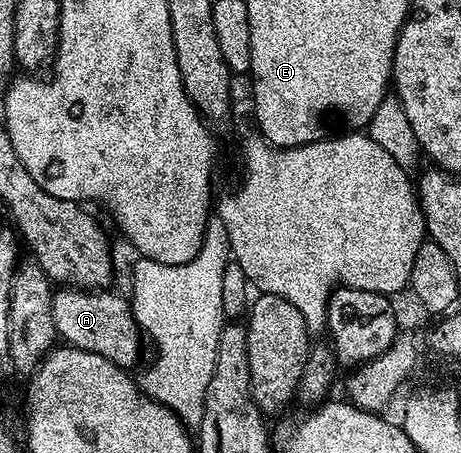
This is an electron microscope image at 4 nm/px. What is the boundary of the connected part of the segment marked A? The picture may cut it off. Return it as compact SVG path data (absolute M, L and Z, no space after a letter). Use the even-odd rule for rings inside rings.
M80 288L58 289L53 296L55 328L62 343L74 346L77 350L95 352L95 356L103 356L116 366L130 368L141 354L143 334L133 318L130 299L105 293L109 292L86 292Z

